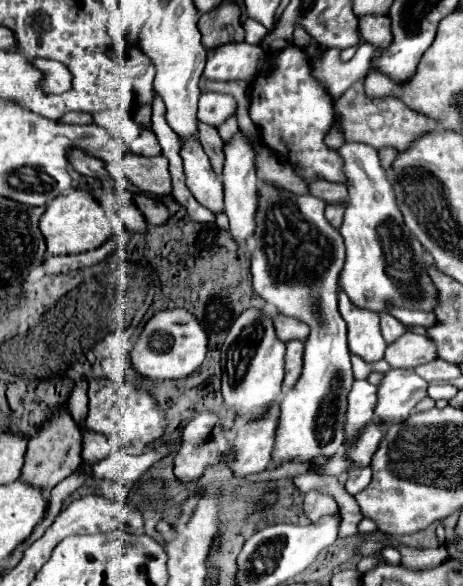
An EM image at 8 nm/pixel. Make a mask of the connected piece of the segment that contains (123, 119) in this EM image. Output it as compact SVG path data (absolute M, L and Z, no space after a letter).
M132 106L130 112L124 112L120 108L104 108L104 110L90 115L93 118L93 122L103 127L112 138L123 140L130 146L132 144L130 126L132 126L134 121L133 112L134 106Z

